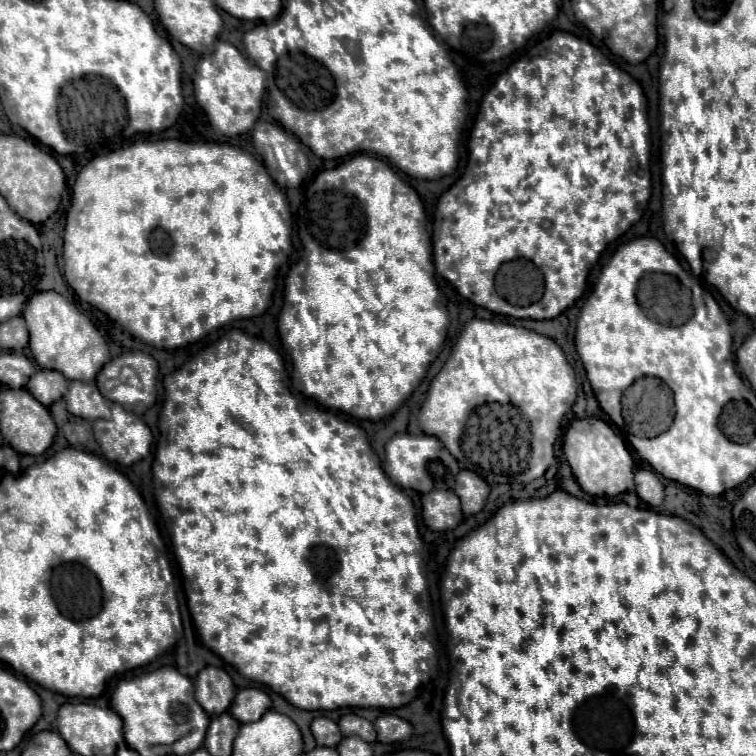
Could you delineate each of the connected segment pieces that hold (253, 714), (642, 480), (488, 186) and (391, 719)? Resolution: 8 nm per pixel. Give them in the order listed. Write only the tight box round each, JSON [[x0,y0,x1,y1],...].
[[228,687,270,723],[634,469,664,507],[434,31,650,319],[374,715,412,743]]

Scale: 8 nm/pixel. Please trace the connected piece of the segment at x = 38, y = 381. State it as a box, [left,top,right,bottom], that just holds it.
[26,369,68,407]

